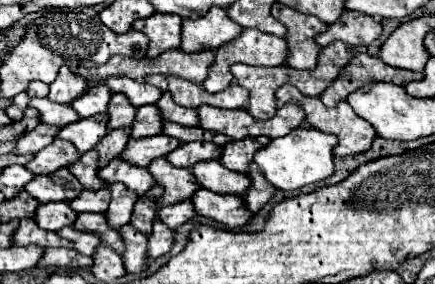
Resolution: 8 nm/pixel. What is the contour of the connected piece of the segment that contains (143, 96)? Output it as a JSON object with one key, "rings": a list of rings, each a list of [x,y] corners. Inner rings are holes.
{"rings":[[[119,78],[119,92],[127,96],[127,100],[133,106],[143,106],[143,104],[155,104],[159,100],[161,90],[145,84],[145,82],[137,82],[131,78]]]}

